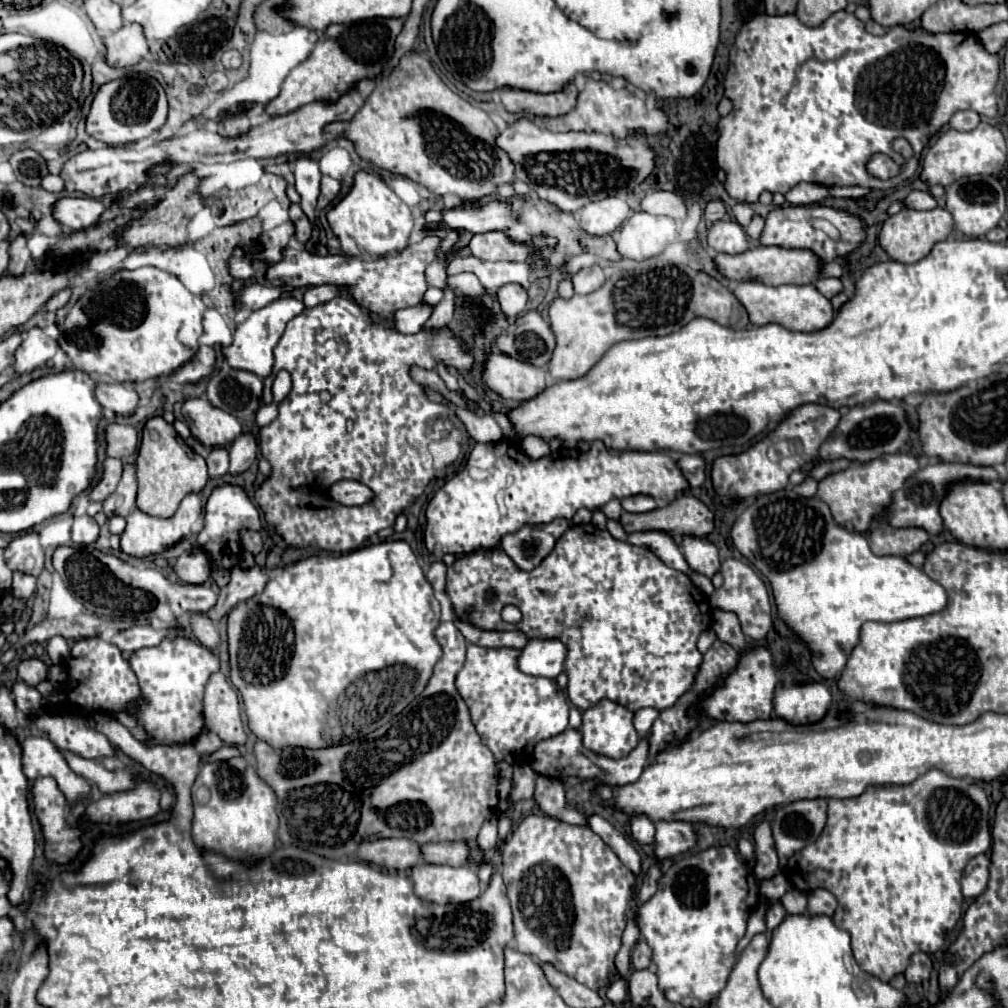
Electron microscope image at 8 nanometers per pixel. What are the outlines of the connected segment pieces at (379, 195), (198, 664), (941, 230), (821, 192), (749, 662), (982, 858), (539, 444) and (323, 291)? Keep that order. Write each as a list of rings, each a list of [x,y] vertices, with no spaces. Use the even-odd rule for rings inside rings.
[[[359,171],[353,189],[327,213],[327,221],[341,241],[341,249],[349,257],[383,257],[403,251],[409,245],[413,231],[413,215],[409,207],[395,195],[395,191],[375,173]]]
[[[165,637],[157,647],[145,647],[135,651],[131,657],[131,669],[135,671],[139,679],[139,687],[143,693],[143,701],[139,701],[139,709],[133,711],[137,721],[145,727],[145,731],[153,737],[151,743],[191,743],[197,739],[197,735],[203,731],[203,689],[211,673],[219,671],[217,657],[205,649],[201,643],[189,639],[189,637]]]
[[[935,207],[935,209],[929,209],[929,211],[903,209],[897,215],[891,215],[883,223],[883,229],[879,233],[879,243],[887,251],[887,255],[891,255],[895,261],[917,263],[931,251],[931,247],[937,241],[947,239],[947,235],[951,231],[953,231],[953,217],[947,209],[941,209],[941,207]]]
[[[799,183],[785,193],[785,201],[791,205],[811,205],[823,201],[825,197],[829,197],[827,187],[813,185],[813,183]]]
[[[759,647],[741,655],[737,671],[727,677],[723,687],[717,687],[703,703],[703,711],[719,721],[753,721],[753,719],[769,719],[773,711],[773,689],[779,681],[779,673],[771,665],[771,655],[767,649]]]
[[[977,855],[971,859],[961,875],[961,889],[965,899],[975,899],[983,893],[989,881],[989,857],[987,855]]]
[[[527,435],[527,437],[521,441],[521,447],[523,447],[523,451],[525,451],[531,459],[539,459],[539,457],[543,457],[543,455],[549,455],[547,443],[545,443],[541,437],[535,437],[535,435]]]
[[[317,285],[317,287],[307,287],[303,295],[303,303],[307,307],[317,307],[319,303],[327,303],[333,297],[339,295],[339,287],[333,285]]]

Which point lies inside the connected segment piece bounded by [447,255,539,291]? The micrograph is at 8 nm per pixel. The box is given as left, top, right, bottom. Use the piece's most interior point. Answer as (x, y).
(493, 274)

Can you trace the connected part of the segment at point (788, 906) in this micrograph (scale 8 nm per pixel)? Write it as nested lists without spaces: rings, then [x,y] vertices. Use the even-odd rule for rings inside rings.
[[[798,890],[787,892],[781,899],[788,914],[802,914],[806,912],[807,895]]]

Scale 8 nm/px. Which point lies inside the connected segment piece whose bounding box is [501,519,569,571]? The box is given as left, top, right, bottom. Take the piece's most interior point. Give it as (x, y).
(531, 544)

